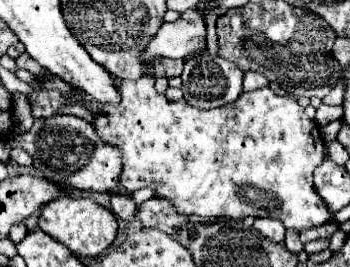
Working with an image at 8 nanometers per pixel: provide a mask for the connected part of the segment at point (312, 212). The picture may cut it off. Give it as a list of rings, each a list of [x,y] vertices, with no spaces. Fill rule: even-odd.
[[[49,74],[45,78],[39,78],[39,82],[41,82],[41,88],[33,88],[33,92],[27,96],[33,118],[49,118],[49,116],[55,116],[61,110],[65,110],[67,106],[83,106],[83,108],[87,108],[93,114],[93,118],[95,118],[93,120],[93,126],[97,130],[97,136],[105,144],[115,146],[115,148],[119,148],[123,152],[123,170],[121,170],[121,176],[119,176],[119,186],[125,188],[125,190],[129,190],[129,188],[151,188],[157,198],[169,200],[175,206],[175,210],[179,214],[183,214],[183,216],[201,216],[201,218],[219,218],[219,216],[225,216],[225,218],[237,218],[237,220],[243,220],[243,218],[249,218],[249,216],[251,218],[275,218],[275,220],[281,220],[285,224],[285,228],[293,228],[297,232],[301,232],[305,228],[321,226],[321,224],[325,224],[325,222],[331,220],[331,216],[327,216],[327,206],[323,204],[323,200],[319,200],[319,194],[313,188],[313,170],[325,158],[325,142],[323,142],[321,130],[305,114],[305,110],[295,100],[277,96],[269,86],[267,88],[259,88],[255,92],[243,92],[235,102],[231,102],[227,106],[211,108],[211,110],[199,110],[199,108],[193,108],[193,106],[185,104],[185,100],[169,102],[163,94],[157,94],[157,90],[155,90],[155,78],[149,76],[149,74],[143,74],[139,80],[119,80],[119,78],[115,78],[113,80],[115,82],[115,88],[121,94],[121,102],[119,104],[101,104],[99,100],[93,100],[87,92],[73,88],[71,84],[63,82],[59,76],[53,76],[53,74]]]

